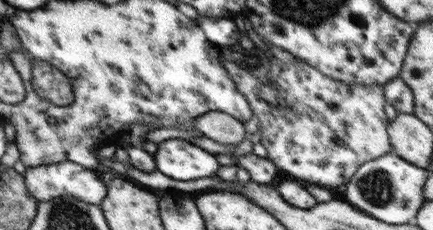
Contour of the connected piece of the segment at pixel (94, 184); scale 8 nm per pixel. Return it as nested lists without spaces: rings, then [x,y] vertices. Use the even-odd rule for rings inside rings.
[[[64,161],[30,167],[26,169],[23,177],[26,187],[30,190],[30,195],[38,202],[70,195],[70,197],[88,204],[100,204],[104,200],[104,196],[108,194],[107,186],[102,182],[101,170],[88,170],[75,162]]]

